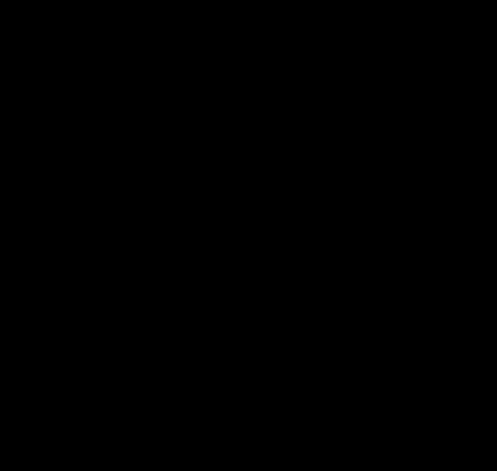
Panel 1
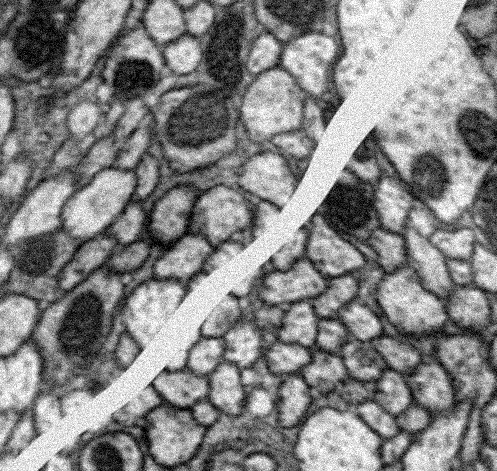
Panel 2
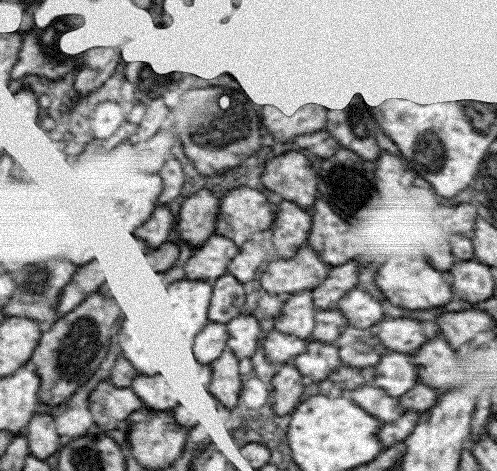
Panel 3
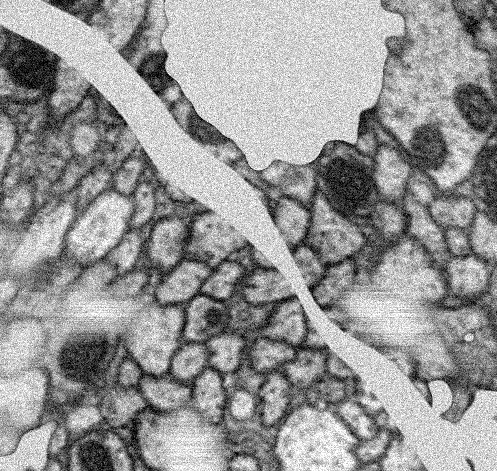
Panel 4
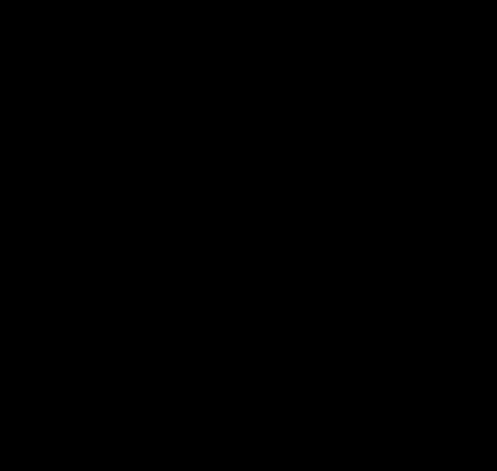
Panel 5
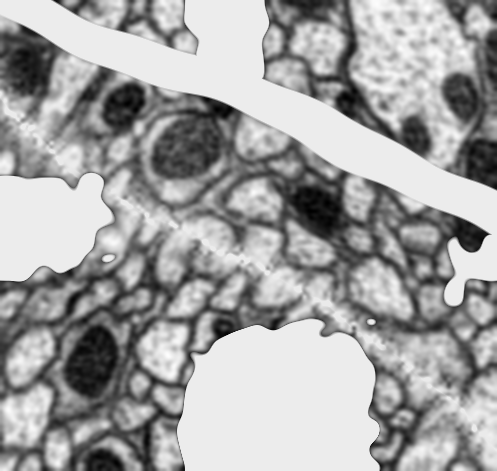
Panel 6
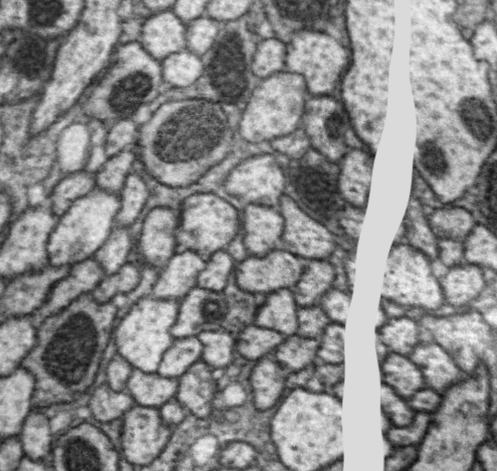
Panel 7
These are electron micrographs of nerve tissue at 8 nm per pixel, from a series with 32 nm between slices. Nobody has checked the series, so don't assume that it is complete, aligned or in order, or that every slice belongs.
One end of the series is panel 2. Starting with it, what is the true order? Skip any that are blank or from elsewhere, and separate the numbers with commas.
2, 3, 4, 6, 7

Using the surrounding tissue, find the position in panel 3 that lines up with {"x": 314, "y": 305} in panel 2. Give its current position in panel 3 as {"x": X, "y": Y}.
{"x": 314, "y": 297}

